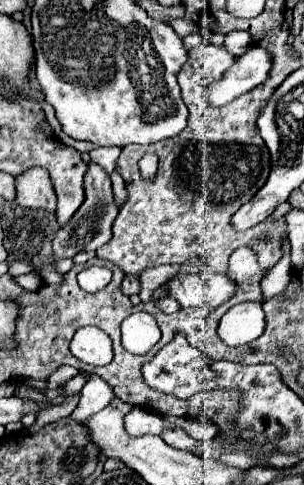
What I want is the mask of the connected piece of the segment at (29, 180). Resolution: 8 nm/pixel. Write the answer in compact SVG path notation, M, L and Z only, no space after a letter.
M32 167L16 177L16 201L22 207L56 209L56 193L46 169Z

